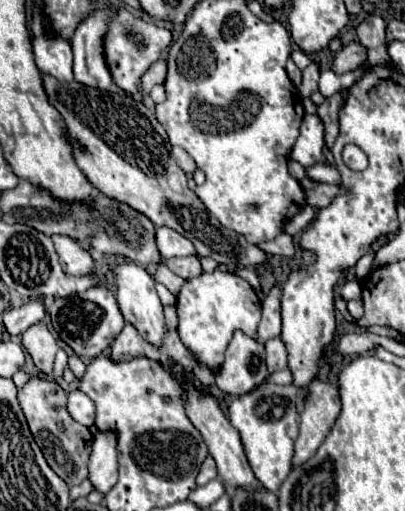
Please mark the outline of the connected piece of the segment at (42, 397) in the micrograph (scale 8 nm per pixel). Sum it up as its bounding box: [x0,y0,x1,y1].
[19,376,93,486]

